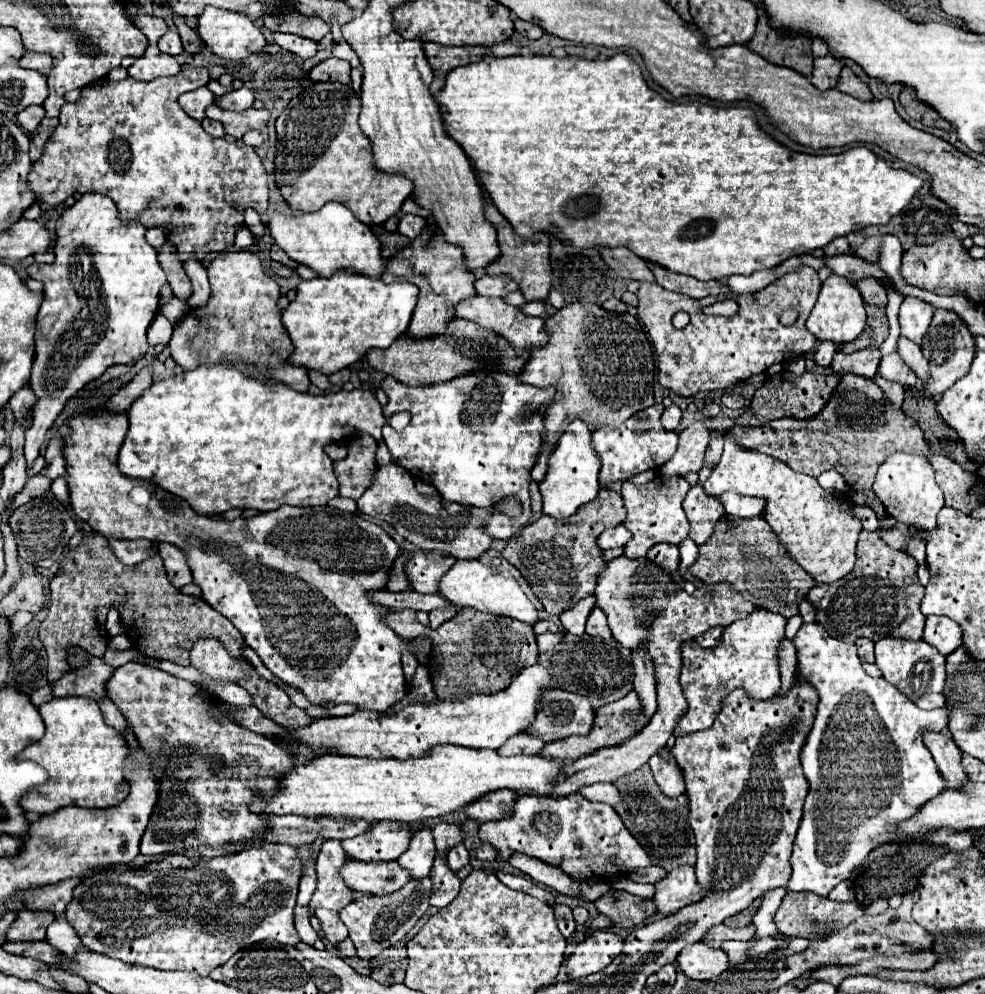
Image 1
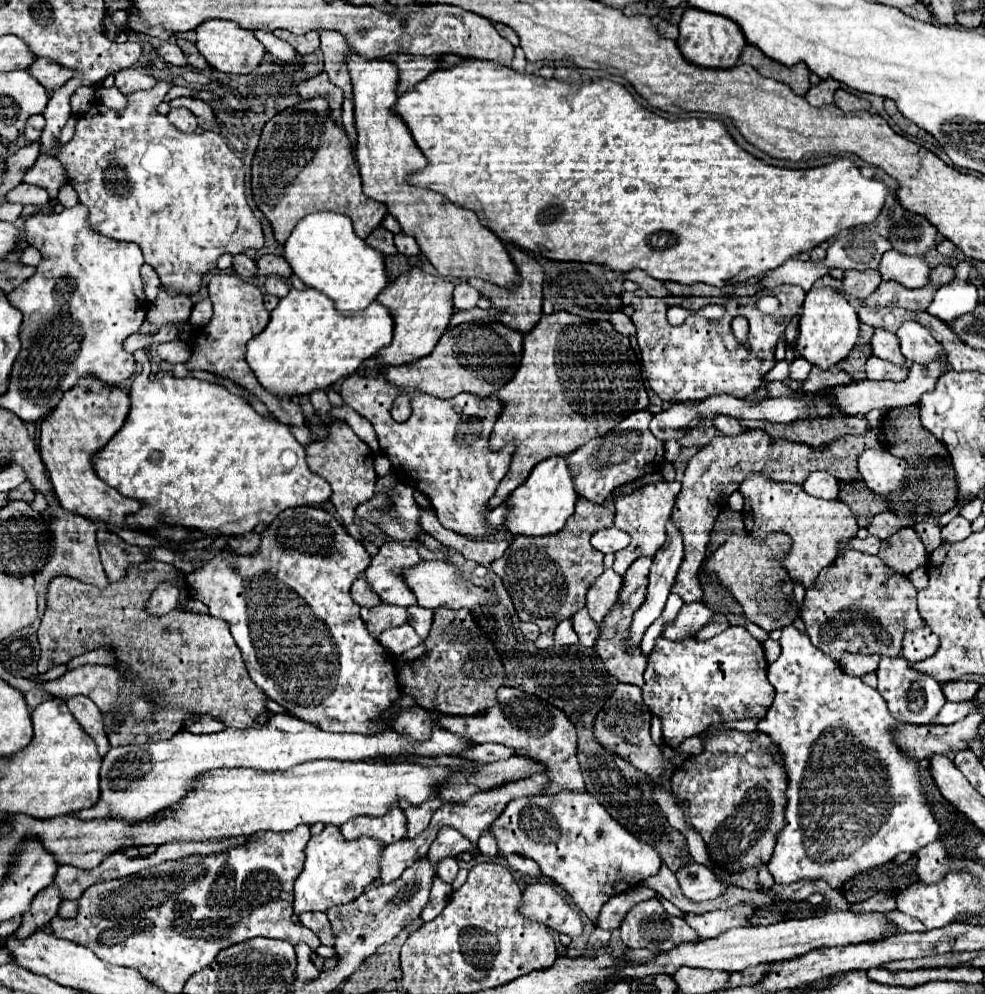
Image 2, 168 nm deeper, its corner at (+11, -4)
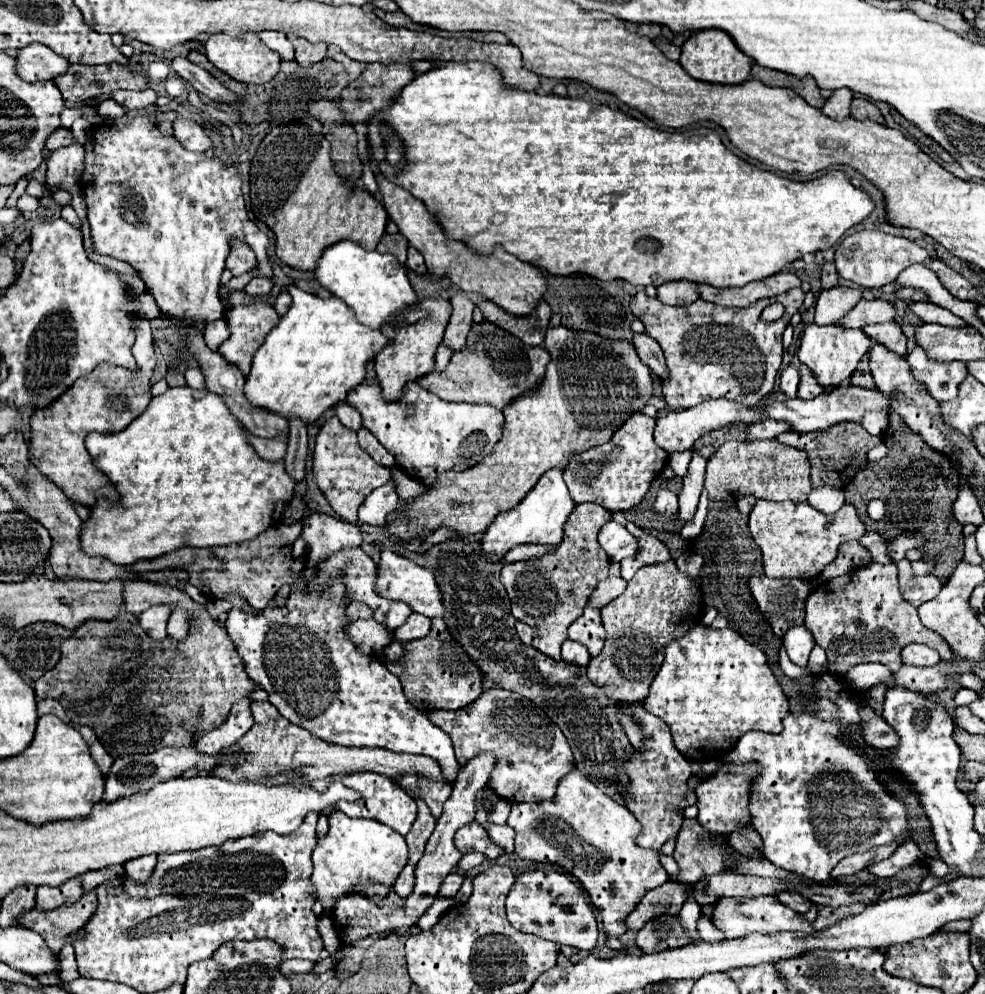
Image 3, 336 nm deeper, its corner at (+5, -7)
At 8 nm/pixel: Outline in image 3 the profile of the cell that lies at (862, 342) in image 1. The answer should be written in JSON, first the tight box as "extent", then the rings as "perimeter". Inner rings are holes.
{"extent":[850,368,874,388],"perimeter":[[[858,368],[858,370],[852,374],[850,382],[852,382],[854,386],[864,386],[864,388],[872,388],[872,386],[874,386],[872,374],[870,374],[866,368]]]}

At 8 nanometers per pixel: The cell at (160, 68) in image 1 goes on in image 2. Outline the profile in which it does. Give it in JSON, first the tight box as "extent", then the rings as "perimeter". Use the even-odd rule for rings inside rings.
{"extent":[116,69,156,95],"perimeter":[[[124,69],[116,75],[116,89],[122,95],[132,95],[134,91],[144,91],[156,85],[156,79],[150,77],[144,69]]]}

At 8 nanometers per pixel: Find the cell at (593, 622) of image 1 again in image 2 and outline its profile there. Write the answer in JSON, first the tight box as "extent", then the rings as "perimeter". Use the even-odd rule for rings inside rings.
{"extent":[572,607,600,647],"perimeter":[[[586,607],[580,609],[580,611],[572,617],[572,627],[574,627],[574,631],[578,633],[578,639],[580,639],[582,645],[594,647],[594,643],[596,643],[596,639],[598,639],[598,635],[600,635],[600,629],[598,629],[598,625],[594,623],[594,619],[586,613]]]}

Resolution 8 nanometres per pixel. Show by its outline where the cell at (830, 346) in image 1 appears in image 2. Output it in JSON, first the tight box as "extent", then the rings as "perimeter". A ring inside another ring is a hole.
{"extent":[790,359,812,381],"perimeter":[[[794,359],[790,363],[790,379],[792,381],[804,381],[806,375],[810,373],[812,365],[806,361],[806,359]]]}

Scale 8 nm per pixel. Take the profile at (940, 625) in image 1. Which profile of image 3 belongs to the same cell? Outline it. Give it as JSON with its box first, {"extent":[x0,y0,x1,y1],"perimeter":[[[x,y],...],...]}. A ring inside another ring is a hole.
{"extent":[902,644,940,666],"perimeter":[[[908,644],[902,650],[902,662],[910,666],[934,666],[940,662],[940,654],[926,644]]]}

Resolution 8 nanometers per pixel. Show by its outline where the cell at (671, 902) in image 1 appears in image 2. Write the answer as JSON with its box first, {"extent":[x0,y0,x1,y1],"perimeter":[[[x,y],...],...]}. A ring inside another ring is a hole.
{"extent":[676,861,728,903],"perimeter":[[[694,861],[678,869],[676,879],[680,883],[682,893],[690,901],[696,901],[696,903],[706,901],[706,899],[716,899],[728,889],[706,865],[698,865]]]}

